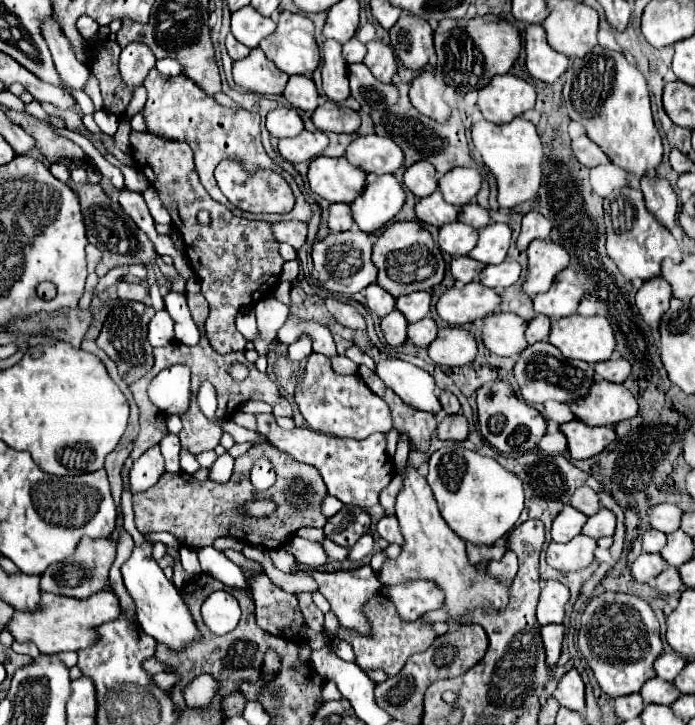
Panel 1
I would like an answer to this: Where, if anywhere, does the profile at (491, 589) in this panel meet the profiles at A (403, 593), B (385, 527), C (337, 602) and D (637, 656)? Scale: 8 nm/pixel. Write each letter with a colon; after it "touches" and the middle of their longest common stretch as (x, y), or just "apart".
A: touches (422, 579)
B: touches (400, 529)
C: touches (378, 580)
D: apart

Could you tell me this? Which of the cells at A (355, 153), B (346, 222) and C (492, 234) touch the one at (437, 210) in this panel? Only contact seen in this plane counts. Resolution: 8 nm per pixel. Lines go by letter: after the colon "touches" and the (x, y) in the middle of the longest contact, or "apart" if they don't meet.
A: apart
B: apart
C: apart

